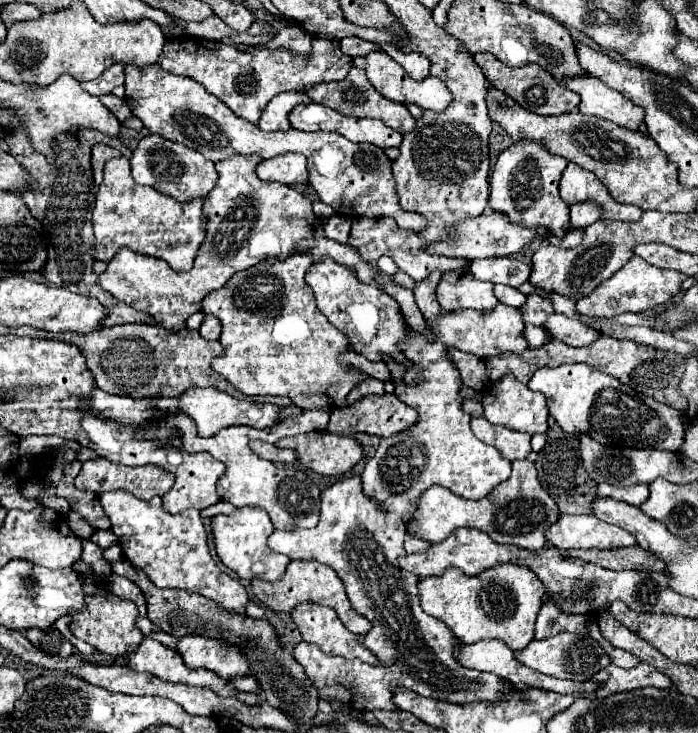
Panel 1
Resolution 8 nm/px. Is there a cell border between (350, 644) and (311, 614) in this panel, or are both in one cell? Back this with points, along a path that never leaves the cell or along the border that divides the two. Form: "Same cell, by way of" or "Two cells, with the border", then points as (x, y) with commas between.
Same cell, by way of (350, 641), (321, 631), (317, 615)

